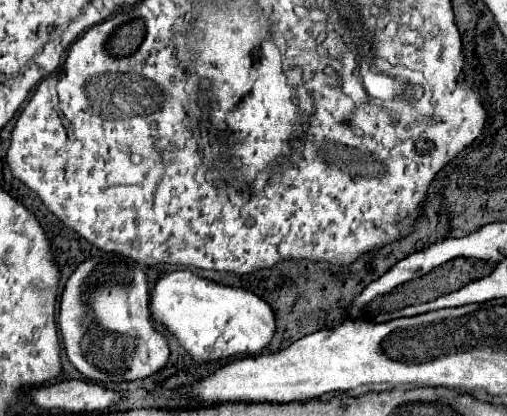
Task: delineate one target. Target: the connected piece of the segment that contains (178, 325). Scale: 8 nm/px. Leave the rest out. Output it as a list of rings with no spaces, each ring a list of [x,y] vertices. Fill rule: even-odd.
[[[181,269],[167,273],[155,283],[151,313],[179,339],[195,361],[217,361],[233,355],[261,353],[275,333],[273,311],[255,293],[221,285]]]

